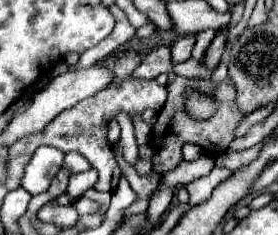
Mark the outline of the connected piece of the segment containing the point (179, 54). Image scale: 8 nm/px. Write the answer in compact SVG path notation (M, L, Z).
M185 35L181 39L177 39L173 45L171 45L171 61L173 63L183 63L191 57L191 49L195 45L195 37L193 35Z

